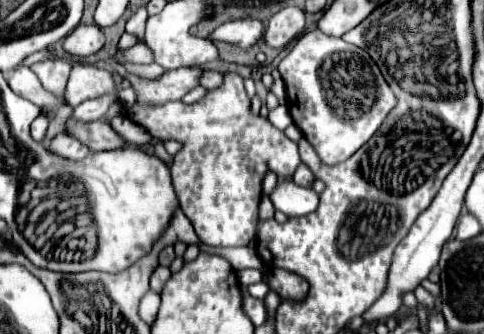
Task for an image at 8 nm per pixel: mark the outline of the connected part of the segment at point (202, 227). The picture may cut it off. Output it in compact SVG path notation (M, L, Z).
M229 73L229 81L225 81L219 89L209 91L205 99L193 105L185 105L183 101L169 101L163 105L143 105L135 103L129 111L129 117L145 127L157 139L175 139L183 143L183 151L173 157L171 175L173 187L179 197L179 205L183 213L189 217L197 237L203 245L209 247L247 247L255 239L255 223L257 223L257 207L261 199L261 181L267 171L277 173L279 177L291 177L299 167L299 149L297 143L285 137L283 131L275 129L267 119L259 115L251 115L251 103L243 87L243 79L237 73Z

